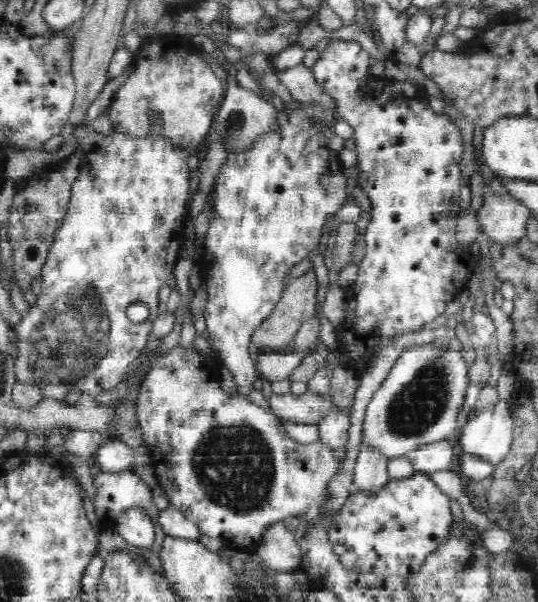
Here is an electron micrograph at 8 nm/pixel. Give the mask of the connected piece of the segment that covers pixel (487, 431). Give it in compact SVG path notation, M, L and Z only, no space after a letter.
M505 400L475 411L460 429L458 445L462 447L462 453L499 464L510 453L513 444L514 419L511 411Z

